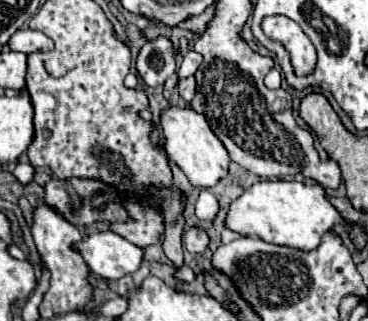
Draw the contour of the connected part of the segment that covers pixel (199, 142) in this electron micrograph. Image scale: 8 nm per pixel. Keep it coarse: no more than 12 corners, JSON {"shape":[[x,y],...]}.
{"shape":[[162,115],[170,161],[194,187],[228,175],[230,155],[204,115]]}

